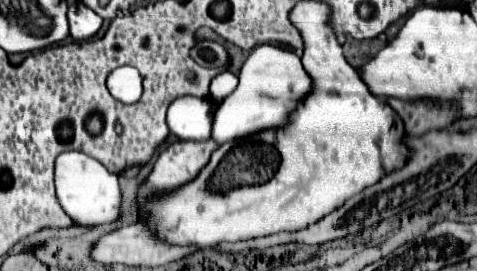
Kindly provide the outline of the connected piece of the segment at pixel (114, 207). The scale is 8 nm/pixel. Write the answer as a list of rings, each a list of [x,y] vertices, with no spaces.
[[[63,152],[55,162],[55,190],[57,200],[65,214],[77,226],[95,226],[113,222],[119,216],[121,208],[121,192],[117,184],[117,176],[111,174],[99,160],[83,154],[83,152]]]

